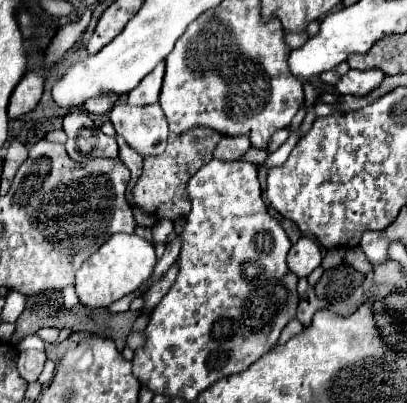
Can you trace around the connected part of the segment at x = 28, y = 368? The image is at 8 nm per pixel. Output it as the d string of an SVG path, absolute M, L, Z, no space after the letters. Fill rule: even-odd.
M23 351L19 353L19 373L25 381L37 381L45 365L45 351Z

